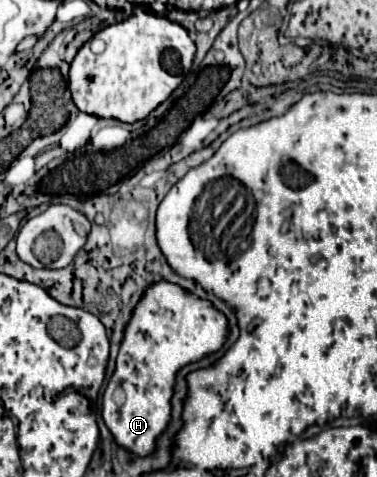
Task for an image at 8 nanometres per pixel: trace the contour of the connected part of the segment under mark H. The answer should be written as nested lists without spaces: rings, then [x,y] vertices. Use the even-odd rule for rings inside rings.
[[[155,283],[155,287],[147,287],[147,295],[139,299],[139,307],[135,307],[135,315],[131,315],[131,323],[127,323],[115,371],[102,397],[103,421],[113,433],[117,445],[137,457],[151,455],[157,447],[157,437],[171,423],[171,399],[175,393],[177,373],[185,365],[197,363],[203,357],[217,353],[227,337],[229,321],[209,299],[191,295],[189,291],[183,291],[183,287],[179,287],[177,283]]]

